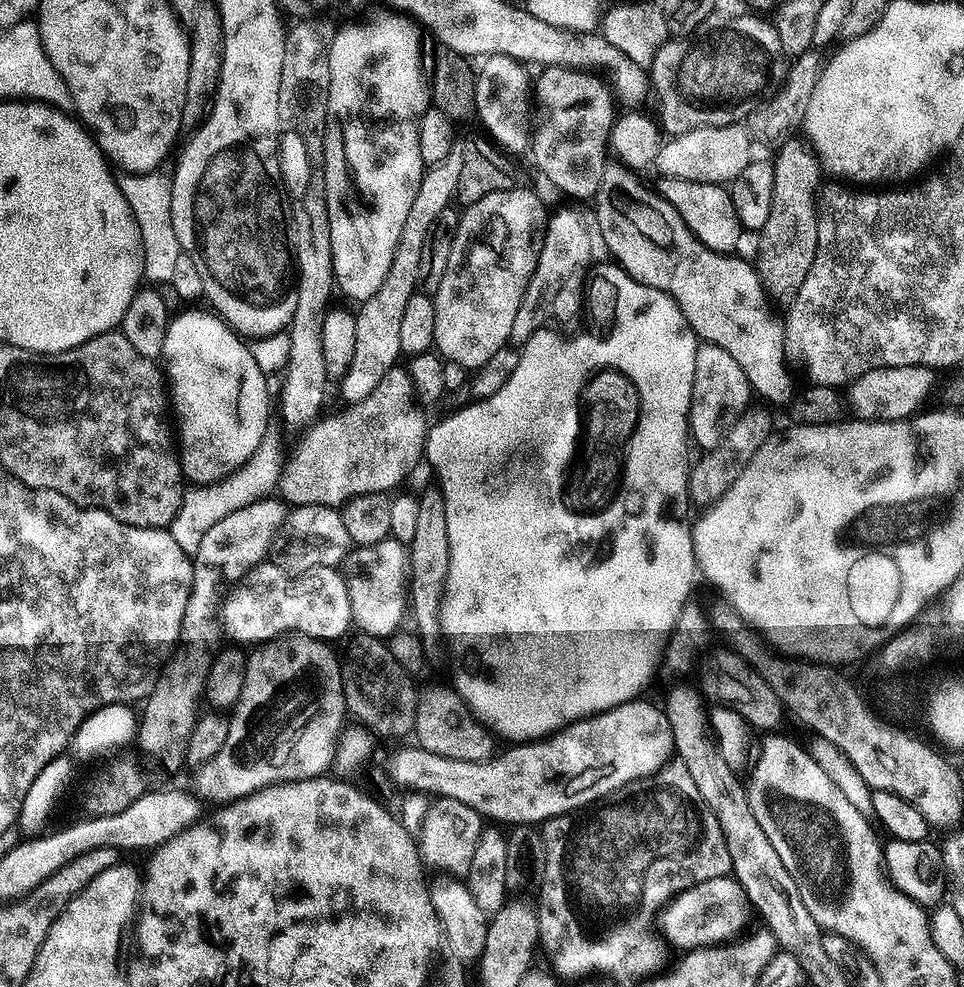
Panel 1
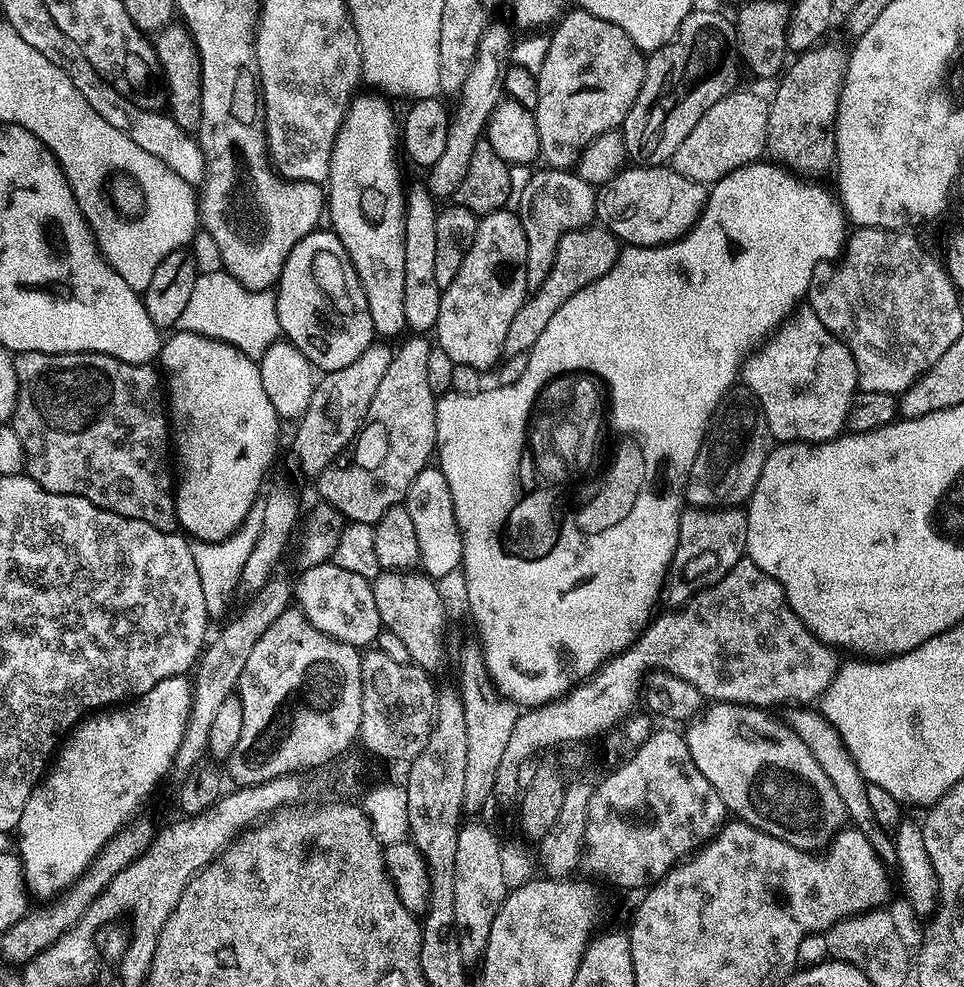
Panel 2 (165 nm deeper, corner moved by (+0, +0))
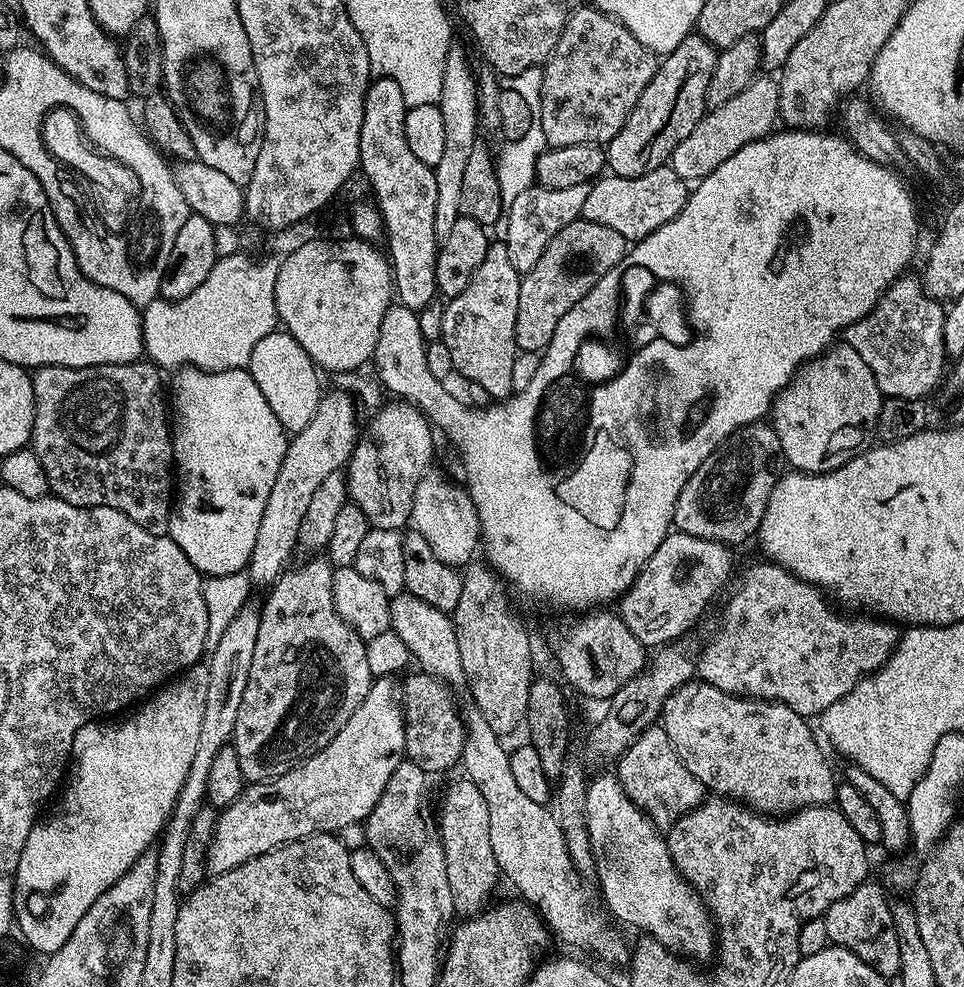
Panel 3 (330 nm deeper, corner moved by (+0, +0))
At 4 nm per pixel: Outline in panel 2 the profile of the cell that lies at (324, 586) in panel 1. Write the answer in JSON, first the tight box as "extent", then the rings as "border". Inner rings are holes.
{"extent":[294,562,382,649],"border":[[[334,562],[305,568],[299,575],[300,581],[294,584],[295,603],[319,632],[358,649],[375,645],[382,625],[371,580],[362,578],[362,574],[350,574],[350,570],[342,570],[342,566]]]}

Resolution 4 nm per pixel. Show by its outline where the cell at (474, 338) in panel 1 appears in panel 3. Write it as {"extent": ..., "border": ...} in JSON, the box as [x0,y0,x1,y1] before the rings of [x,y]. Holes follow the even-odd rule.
{"extent":[440,242,521,402],"border":[[[502,242],[489,243],[486,258],[482,258],[482,266],[474,270],[474,278],[470,278],[470,286],[466,286],[462,294],[451,297],[444,304],[442,314],[440,339],[450,349],[450,358],[454,361],[456,372],[464,375],[467,383],[478,383],[483,389],[487,389],[489,394],[496,392],[496,400],[502,402],[513,395],[510,373],[518,351],[514,338],[514,321],[518,319],[518,290],[521,275],[518,270],[514,270],[514,262],[510,262],[510,254],[506,254],[506,246]]]}

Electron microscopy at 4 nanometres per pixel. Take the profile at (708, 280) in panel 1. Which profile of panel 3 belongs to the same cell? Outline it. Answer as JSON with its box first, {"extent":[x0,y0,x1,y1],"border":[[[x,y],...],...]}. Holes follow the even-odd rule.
{"extent":[770,342,886,472],"border":[[[843,342],[816,356],[806,360],[792,376],[792,381],[776,395],[772,401],[770,423],[778,434],[778,442],[782,442],[784,459],[797,472],[829,472],[838,470],[846,462],[853,460],[859,452],[869,447],[868,440],[878,428],[880,411],[886,397],[878,390],[878,382],[874,382],[874,374],[866,362],[854,350]]]}

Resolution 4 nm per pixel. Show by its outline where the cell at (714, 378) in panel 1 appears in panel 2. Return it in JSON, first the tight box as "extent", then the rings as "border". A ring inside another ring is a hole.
{"extent":[684,386,774,508],"border":[[[743,386],[729,388],[712,414],[708,433],[705,434],[702,446],[694,458],[694,466],[690,466],[688,471],[688,484],[684,487],[687,503],[697,508],[731,508],[751,500],[752,492],[762,474],[762,466],[773,447],[774,441],[770,426],[766,422],[766,414],[756,401],[755,394]]]}

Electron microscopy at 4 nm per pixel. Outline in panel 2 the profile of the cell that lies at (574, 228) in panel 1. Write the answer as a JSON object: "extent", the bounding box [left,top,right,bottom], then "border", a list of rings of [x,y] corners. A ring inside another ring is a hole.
{"extent":[518,167,596,289],"border":[[[541,167],[541,172],[533,171],[526,183],[521,200],[518,203],[518,215],[522,230],[526,230],[526,282],[529,289],[540,288],[554,266],[554,256],[559,243],[567,232],[587,228],[596,220],[596,188],[587,184],[575,171],[563,168]]]}

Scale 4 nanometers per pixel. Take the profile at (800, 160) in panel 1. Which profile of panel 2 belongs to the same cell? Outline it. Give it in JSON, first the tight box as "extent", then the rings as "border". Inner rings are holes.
{"extent":[767,46,846,178],"border":[[[817,46],[809,52],[799,53],[787,65],[786,71],[779,77],[780,85],[777,86],[776,93],[770,96],[768,106],[767,155],[800,178],[818,178],[814,176],[824,176],[836,167],[836,115],[840,88],[844,85],[846,56],[836,48],[824,47]]]}

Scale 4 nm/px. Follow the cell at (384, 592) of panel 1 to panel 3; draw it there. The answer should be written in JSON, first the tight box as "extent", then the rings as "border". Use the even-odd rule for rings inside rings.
{"extent":[391,591,630,965],"border":[[[405,591],[391,597],[391,601],[391,631],[396,632],[398,638],[402,638],[402,642],[406,642],[409,657],[415,663],[417,660],[420,663],[419,667],[428,675],[444,681],[455,695],[460,716],[464,720],[464,745],[460,764],[462,769],[464,768],[463,775],[466,779],[474,782],[474,786],[478,786],[478,791],[482,793],[482,798],[486,798],[486,811],[490,813],[490,847],[494,850],[494,858],[498,858],[501,877],[505,881],[509,880],[524,895],[521,897],[536,908],[555,939],[557,936],[562,943],[569,944],[572,948],[581,948],[582,951],[589,952],[590,955],[597,956],[608,964],[627,965],[630,960],[630,944],[624,941],[623,934],[619,932],[621,929],[603,911],[596,912],[591,898],[588,897],[588,888],[584,885],[587,884],[585,877],[581,876],[574,866],[570,850],[566,850],[566,838],[562,838],[562,830],[552,817],[551,807],[544,805],[543,808],[536,796],[526,794],[526,790],[518,786],[517,769],[514,764],[512,768],[512,760],[508,757],[503,742],[500,741],[503,740],[501,733],[496,732],[494,726],[486,722],[482,710],[478,710],[472,691],[468,689],[466,670],[462,670],[462,657],[458,651],[458,638],[454,634],[451,615],[430,606],[428,602],[422,602],[422,598],[414,598]]]}

